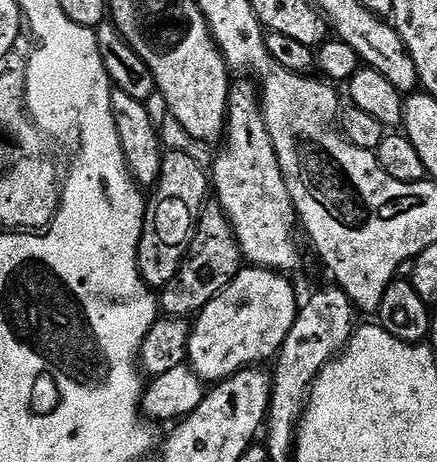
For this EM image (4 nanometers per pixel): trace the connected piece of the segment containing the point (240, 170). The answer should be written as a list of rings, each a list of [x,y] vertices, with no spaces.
[[[241,79],[232,84],[229,89],[229,108],[225,118],[225,133],[223,144],[225,148],[217,155],[217,160],[211,167],[211,187],[217,195],[216,202],[221,204],[225,215],[229,218],[231,229],[237,238],[244,262],[254,267],[266,267],[269,271],[290,273],[301,267],[301,247],[297,244],[299,235],[299,220],[297,210],[293,207],[293,199],[285,184],[281,166],[275,153],[275,145],[271,141],[271,133],[267,133],[265,118],[261,112],[259,91],[247,80]]]

